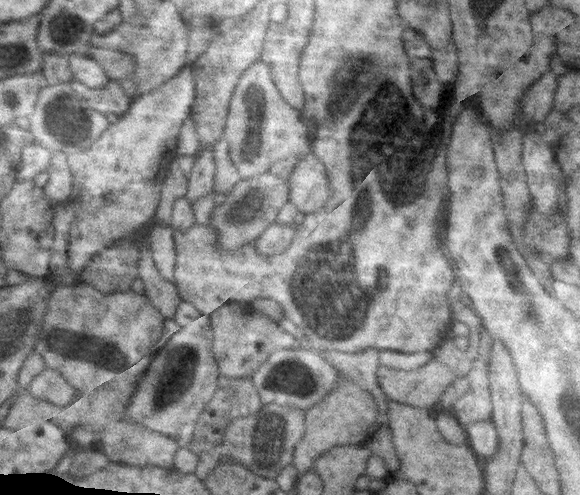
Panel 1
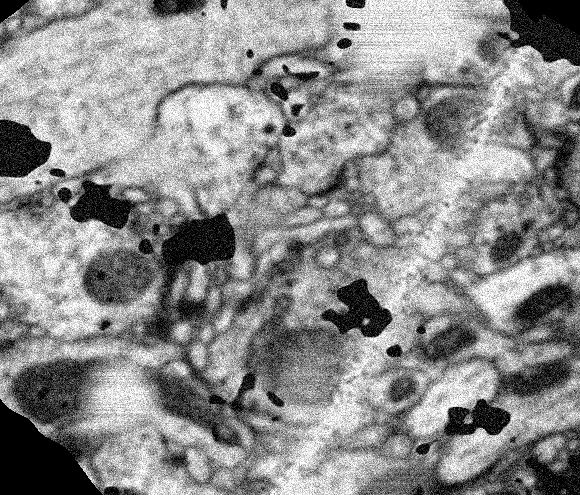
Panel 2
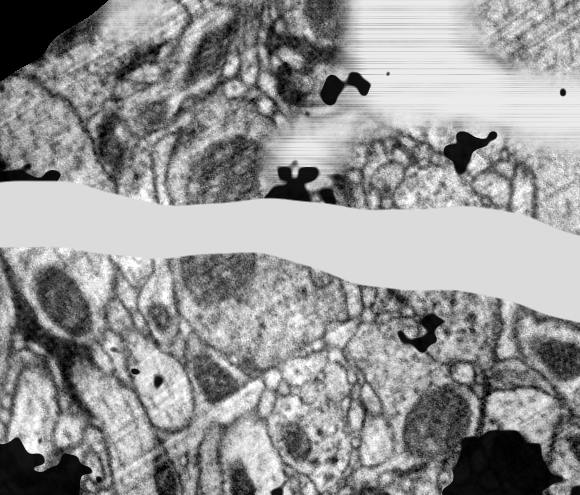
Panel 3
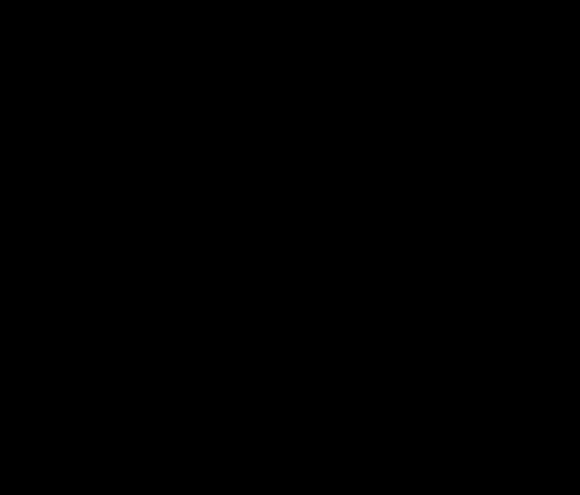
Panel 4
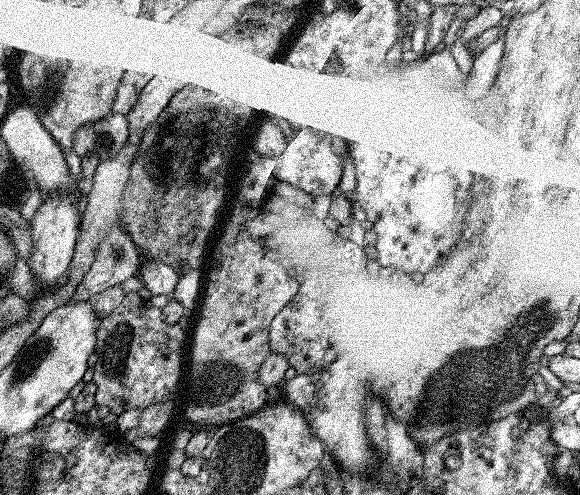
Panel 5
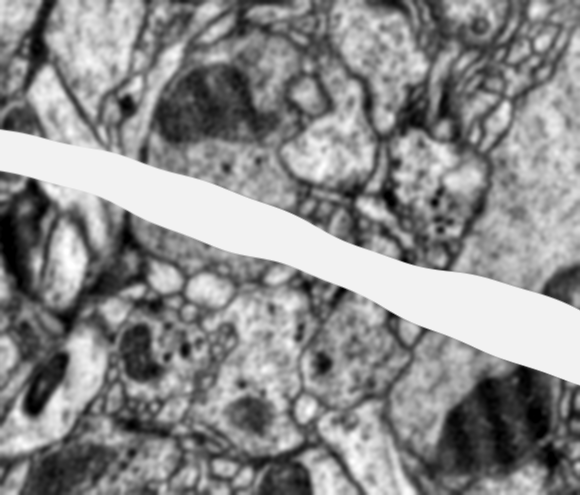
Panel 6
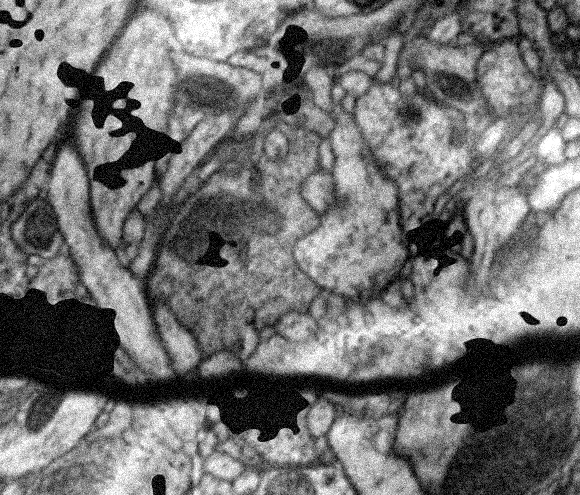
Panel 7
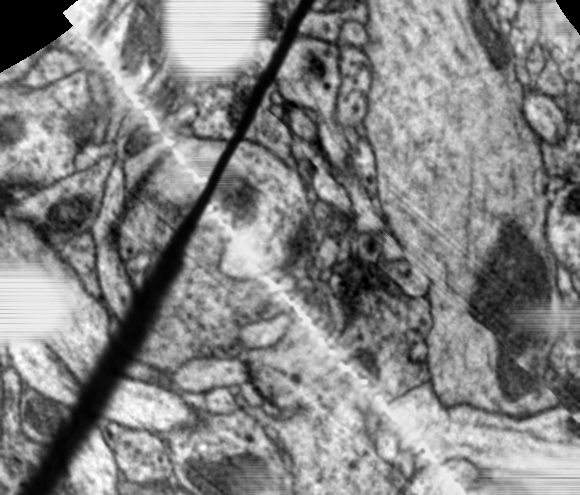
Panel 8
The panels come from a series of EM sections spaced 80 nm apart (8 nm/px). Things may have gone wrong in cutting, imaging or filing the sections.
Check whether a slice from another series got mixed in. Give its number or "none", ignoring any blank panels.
1

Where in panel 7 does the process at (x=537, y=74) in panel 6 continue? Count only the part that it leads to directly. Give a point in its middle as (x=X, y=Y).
(x=551, y=187)

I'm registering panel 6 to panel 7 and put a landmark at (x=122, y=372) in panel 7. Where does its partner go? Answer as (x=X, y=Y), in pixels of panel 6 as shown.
(x=105, y=298)

